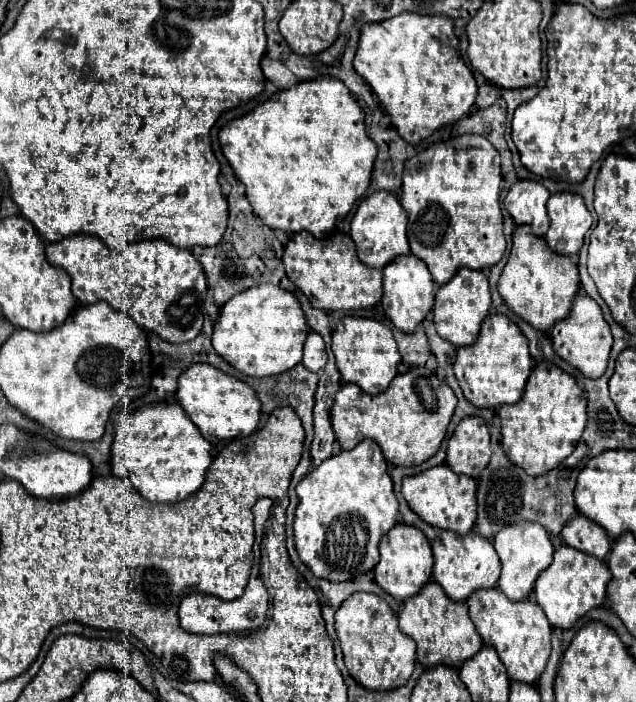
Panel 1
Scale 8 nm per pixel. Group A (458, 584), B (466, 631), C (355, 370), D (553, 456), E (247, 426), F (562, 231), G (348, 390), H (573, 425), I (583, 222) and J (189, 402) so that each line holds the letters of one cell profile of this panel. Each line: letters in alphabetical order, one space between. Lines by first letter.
A
B
C
D H
E J
F I
G

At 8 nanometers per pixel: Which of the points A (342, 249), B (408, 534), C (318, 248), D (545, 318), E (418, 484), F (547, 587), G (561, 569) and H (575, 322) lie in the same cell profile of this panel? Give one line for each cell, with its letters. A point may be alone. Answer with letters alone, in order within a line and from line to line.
A C
B
D
E
F G
H

